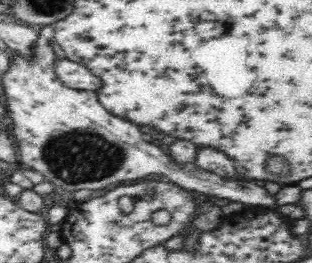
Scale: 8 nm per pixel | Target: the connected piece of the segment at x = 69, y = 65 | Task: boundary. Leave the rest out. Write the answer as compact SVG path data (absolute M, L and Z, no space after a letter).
M57 58L54 65L57 78L67 87L93 92L100 86L99 79L79 62L71 61L69 58Z

